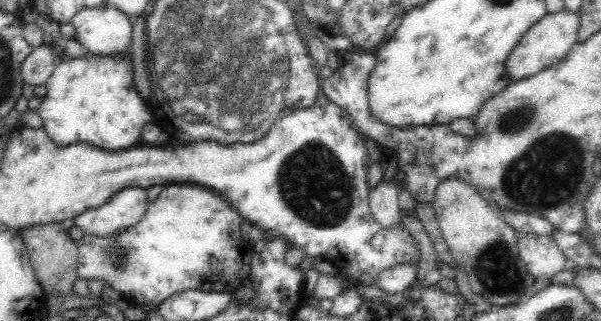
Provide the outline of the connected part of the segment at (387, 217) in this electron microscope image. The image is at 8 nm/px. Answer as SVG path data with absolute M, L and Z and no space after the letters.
M384 181L369 192L369 206L373 211L373 218L377 223L389 229L391 225L401 224L400 208L398 207L397 183L393 181Z

